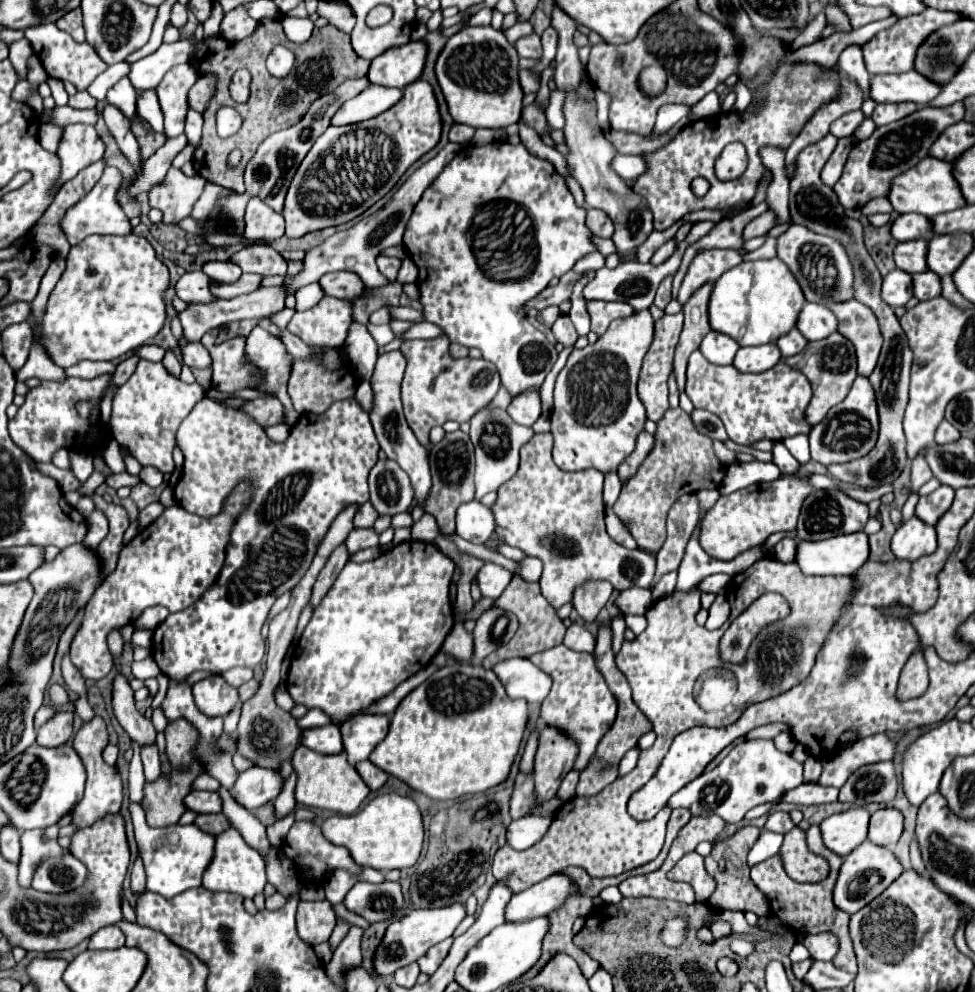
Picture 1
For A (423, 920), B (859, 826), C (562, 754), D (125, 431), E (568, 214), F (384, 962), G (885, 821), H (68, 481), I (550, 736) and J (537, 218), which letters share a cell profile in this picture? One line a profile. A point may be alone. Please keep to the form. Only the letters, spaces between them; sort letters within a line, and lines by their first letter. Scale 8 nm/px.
A F
B
C I
D
E J
G
H

